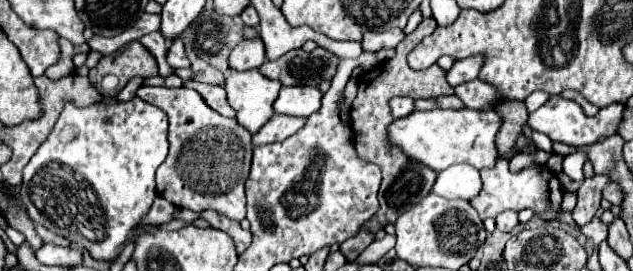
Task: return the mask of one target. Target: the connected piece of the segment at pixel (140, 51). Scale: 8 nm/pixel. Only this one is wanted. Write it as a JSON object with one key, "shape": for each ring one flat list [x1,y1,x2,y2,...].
{"shape":[[132,41,126,47,122,47,118,53,102,57,100,63,94,69,90,69,88,77,90,83,98,91,102,91,102,77,110,73,118,77,116,91,120,91,132,77,146,79,158,75,158,65,154,63,154,57,150,55,150,51,146,51,146,47,140,41]]}

